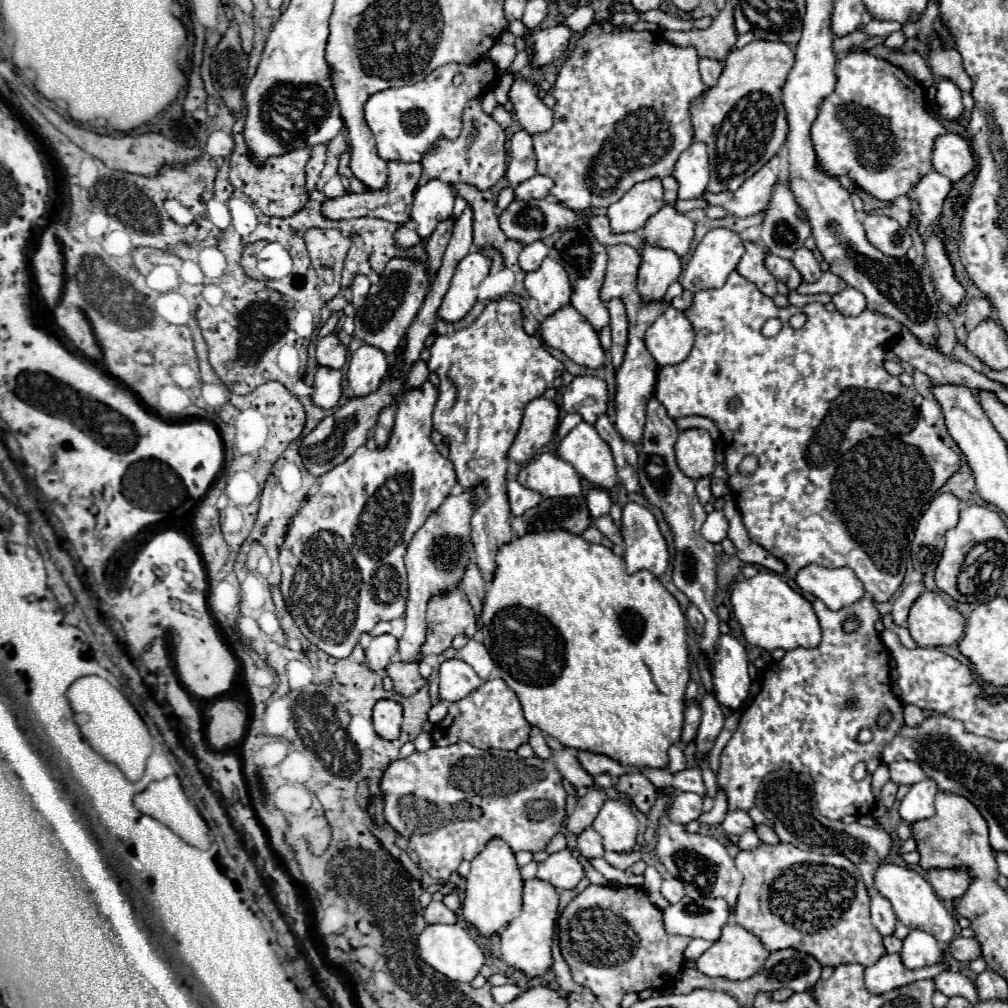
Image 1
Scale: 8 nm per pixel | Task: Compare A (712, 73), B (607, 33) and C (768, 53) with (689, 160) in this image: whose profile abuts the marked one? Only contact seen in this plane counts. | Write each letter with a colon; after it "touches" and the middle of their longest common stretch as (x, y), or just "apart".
A: apart
B: touches (679, 156)
C: touches (708, 159)

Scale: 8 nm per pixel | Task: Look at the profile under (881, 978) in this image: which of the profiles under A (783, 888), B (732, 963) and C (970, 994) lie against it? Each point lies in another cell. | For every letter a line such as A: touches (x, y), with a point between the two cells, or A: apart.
A: touches (877, 960)
B: apart
C: touches (939, 972)

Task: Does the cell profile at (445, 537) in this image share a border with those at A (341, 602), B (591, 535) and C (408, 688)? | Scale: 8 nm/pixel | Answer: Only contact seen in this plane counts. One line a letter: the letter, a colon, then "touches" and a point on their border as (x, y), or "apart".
A: touches (406, 551)
B: apart
C: touches (409, 662)

